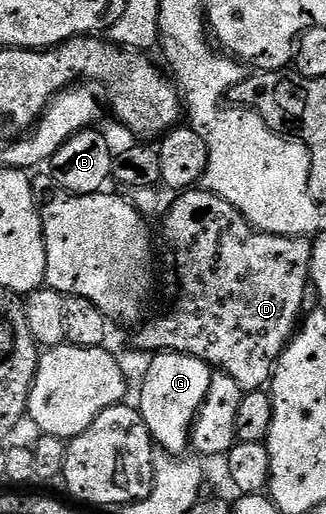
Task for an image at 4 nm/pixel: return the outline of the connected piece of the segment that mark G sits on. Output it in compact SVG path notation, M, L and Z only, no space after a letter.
M164 351L153 356L154 359L146 367L146 376L142 379L142 392L138 395L136 406L142 414L144 425L148 425L150 437L163 452L181 456L182 450L190 447L190 429L194 426L194 419L210 388L210 376L212 368L207 363L200 361L191 355L176 353L175 351Z

